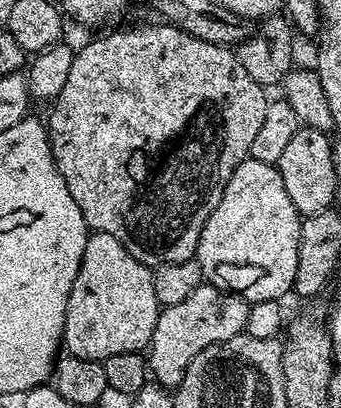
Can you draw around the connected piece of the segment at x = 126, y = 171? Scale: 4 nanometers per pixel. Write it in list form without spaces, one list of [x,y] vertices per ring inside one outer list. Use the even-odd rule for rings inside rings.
[[[154,21],[148,27],[131,27],[128,31],[111,31],[83,48],[78,48],[73,57],[73,65],[69,65],[69,77],[61,93],[53,100],[55,107],[51,116],[45,119],[47,139],[51,143],[53,161],[65,177],[65,185],[69,185],[69,193],[73,193],[73,201],[77,201],[77,209],[81,209],[81,217],[85,217],[88,228],[92,232],[109,233],[109,237],[117,237],[137,261],[149,268],[160,267],[166,263],[180,263],[195,258],[195,250],[201,237],[201,229],[205,229],[205,221],[209,221],[209,213],[217,209],[217,201],[221,201],[221,193],[225,193],[225,185],[229,185],[229,177],[249,158],[255,134],[259,132],[261,121],[265,117],[265,109],[269,102],[268,92],[260,83],[253,81],[245,68],[241,66],[238,54],[230,46],[213,45],[209,41],[201,41],[201,37],[193,37],[172,23]]]

